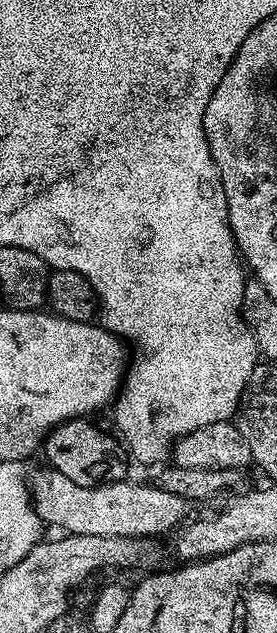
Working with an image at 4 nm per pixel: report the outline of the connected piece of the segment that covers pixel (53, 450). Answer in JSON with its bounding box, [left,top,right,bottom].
[43,418,130,487]

